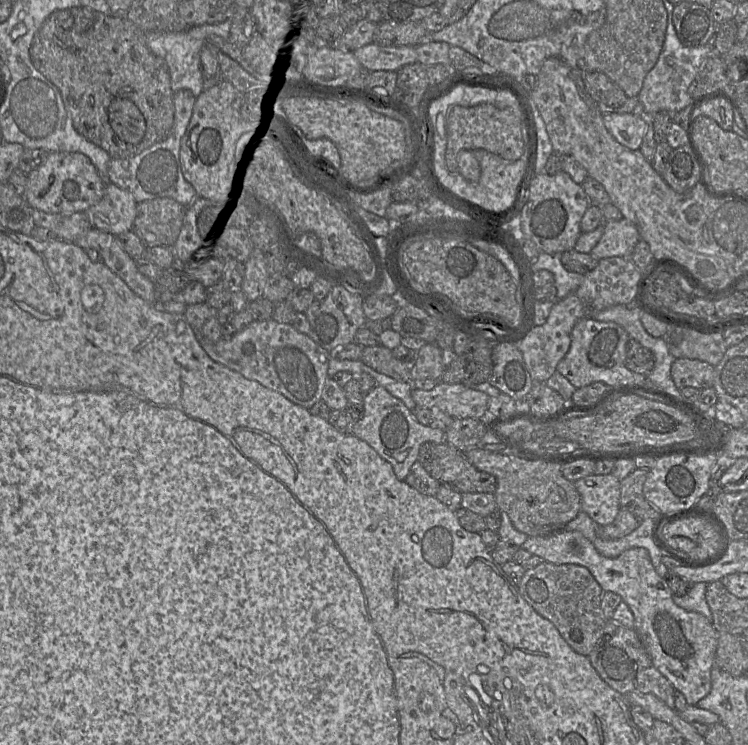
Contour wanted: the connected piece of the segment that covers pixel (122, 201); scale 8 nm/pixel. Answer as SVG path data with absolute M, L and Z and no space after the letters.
M106 181L102 199L85 213L93 228L118 236L132 231L137 205L129 191Z

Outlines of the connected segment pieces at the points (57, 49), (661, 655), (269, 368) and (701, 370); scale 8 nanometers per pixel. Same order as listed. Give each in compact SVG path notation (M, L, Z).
M83 6L55 10L44 20L35 33L29 53L34 67L60 90L65 108L76 131L90 142L104 149L111 158L125 159L134 157L153 145L162 142L172 132L175 121L175 106L169 67L163 58L151 51L147 44L145 33L131 22L125 14L103 14Z
M565 529L548 536L528 537L521 548L555 565L574 564L587 568L604 592L618 594L629 606L635 619L634 629L646 646L654 666L671 682L675 690L685 696L688 705L696 705L710 693L711 670L716 656L719 632L714 628L712 622L702 614L687 611L675 604L674 593L669 587L668 579L657 573L649 552L645 548L633 547L625 550L618 557L608 558L601 555L593 543L582 533Z
M273 319L253 321L230 339L221 338L212 343L197 332L197 340L213 361L282 394L299 406L309 409L321 400L325 382L329 378L327 371L331 353L308 335L297 331L292 324L278 323Z
M675 358L670 373L678 389L693 387L701 390L712 387L715 367L697 359Z

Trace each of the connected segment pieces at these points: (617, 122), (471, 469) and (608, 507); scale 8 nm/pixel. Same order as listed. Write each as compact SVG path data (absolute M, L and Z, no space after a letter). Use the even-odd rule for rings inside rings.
M609 113L603 115L603 123L618 143L631 150L640 150L647 131L646 117Z
M447 442L422 444L418 461L432 478L458 493L494 494L496 490L494 476L476 469L464 452Z
M612 473L592 474L574 482L581 497L581 511L599 526L611 524L617 517L621 497L621 481Z

